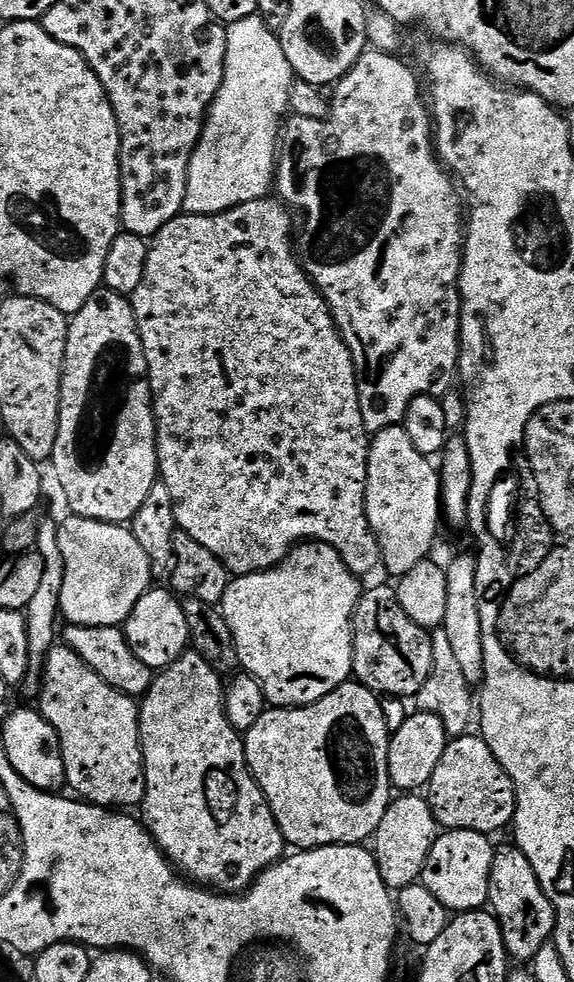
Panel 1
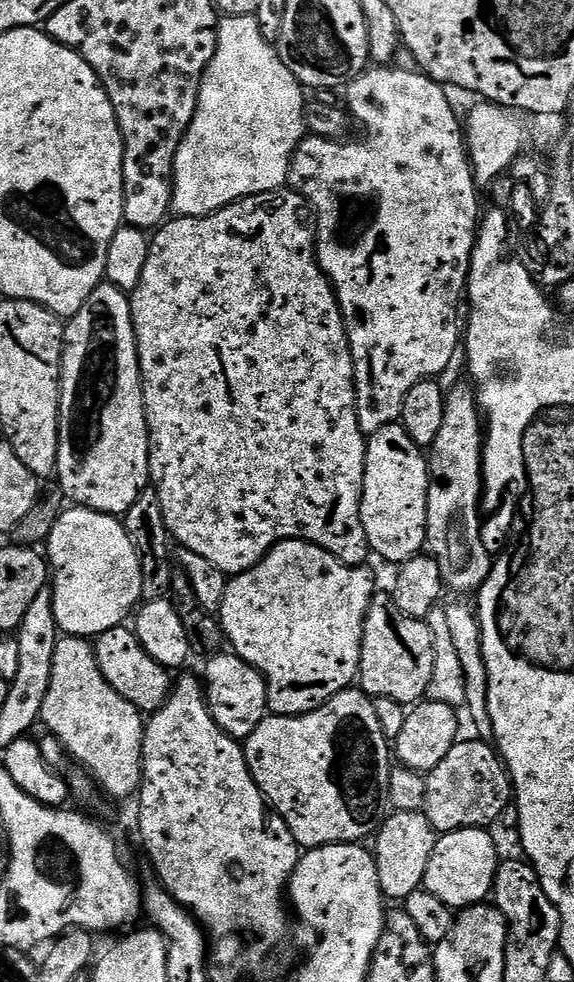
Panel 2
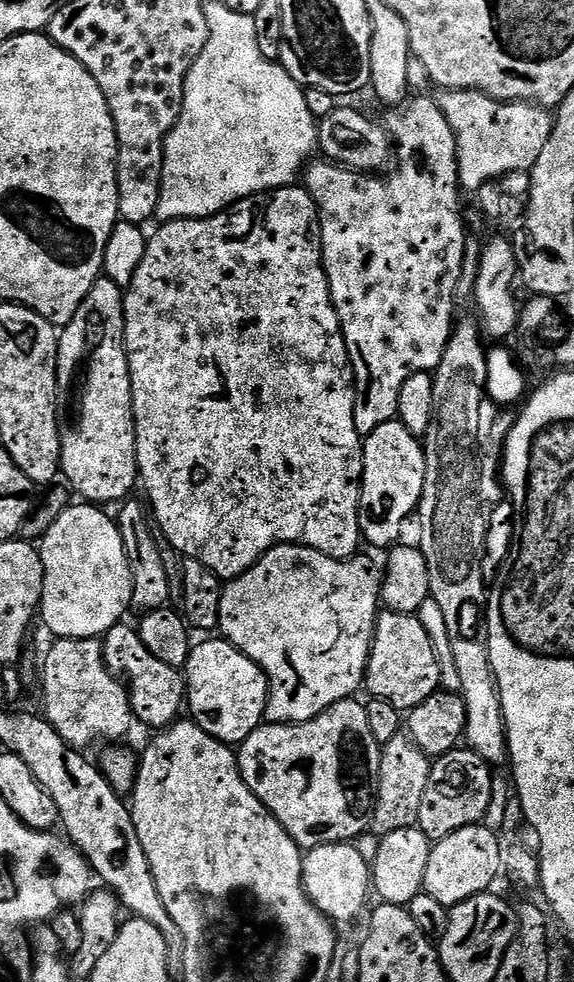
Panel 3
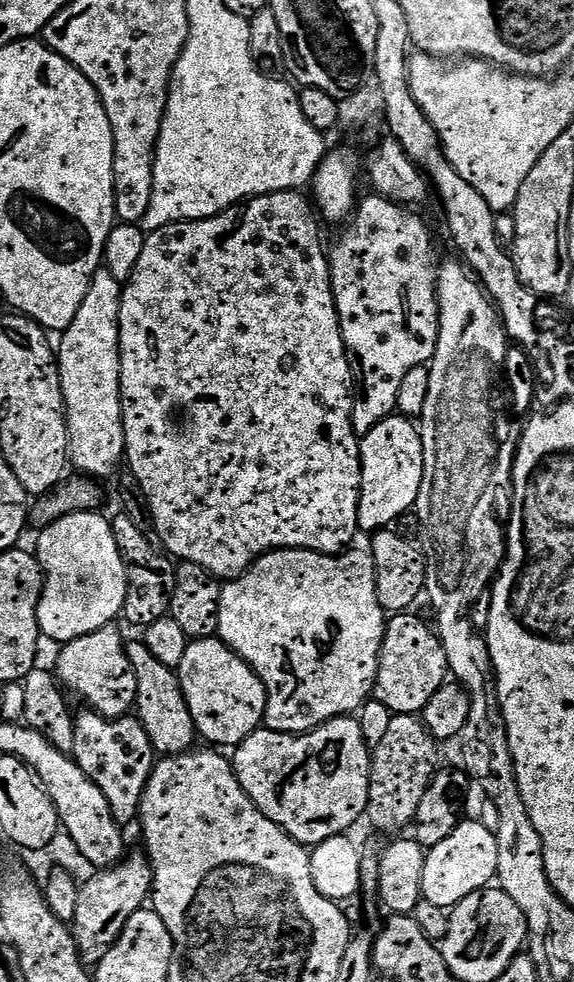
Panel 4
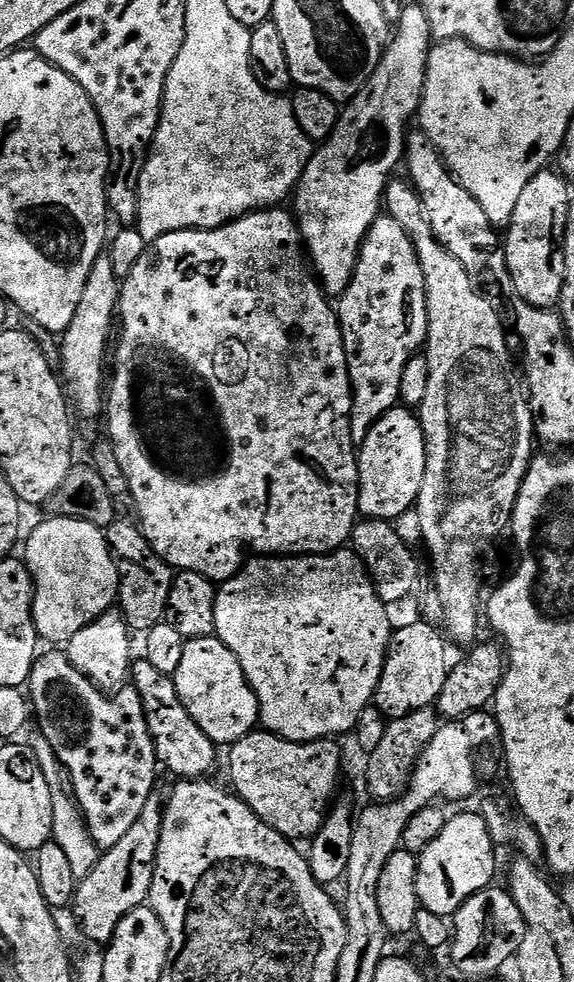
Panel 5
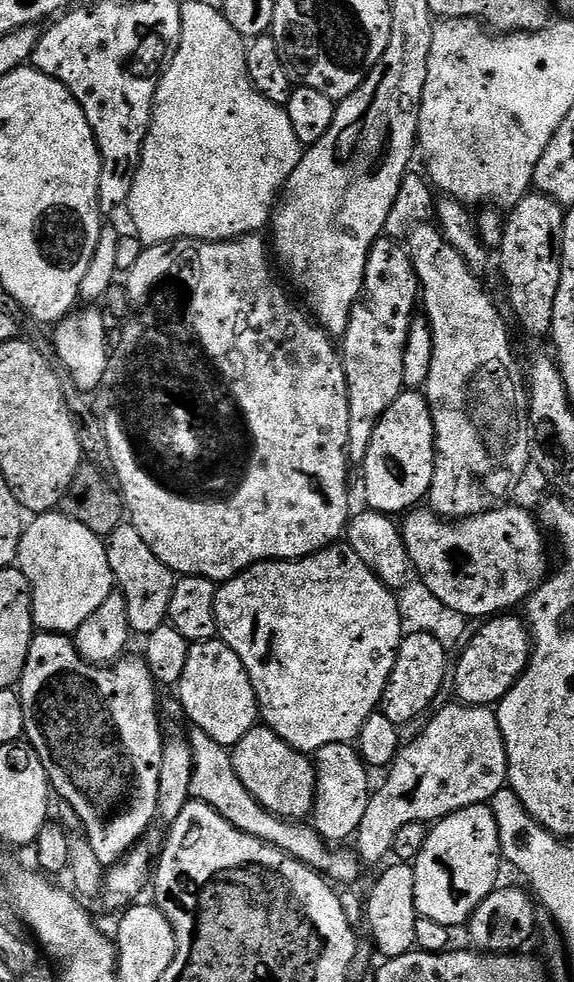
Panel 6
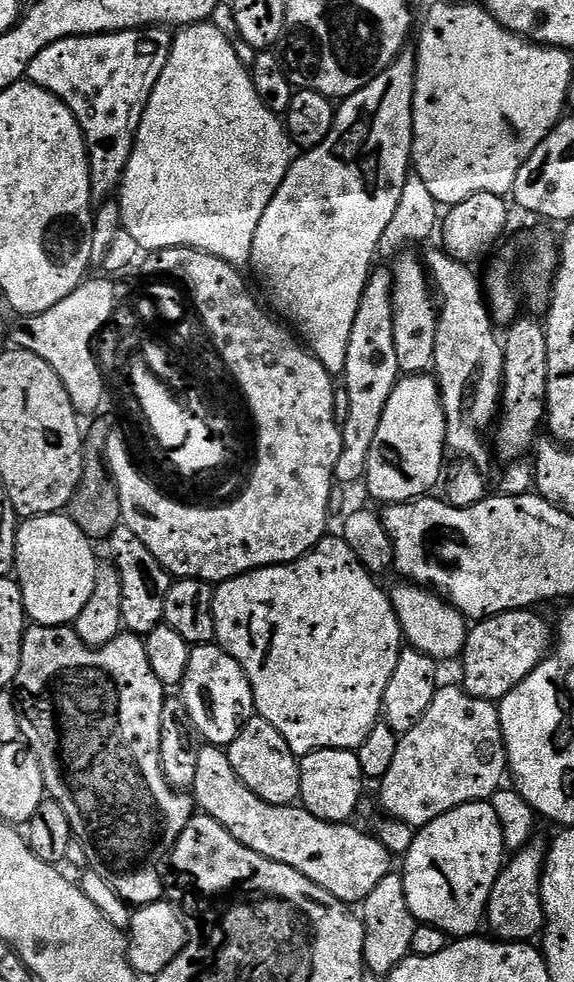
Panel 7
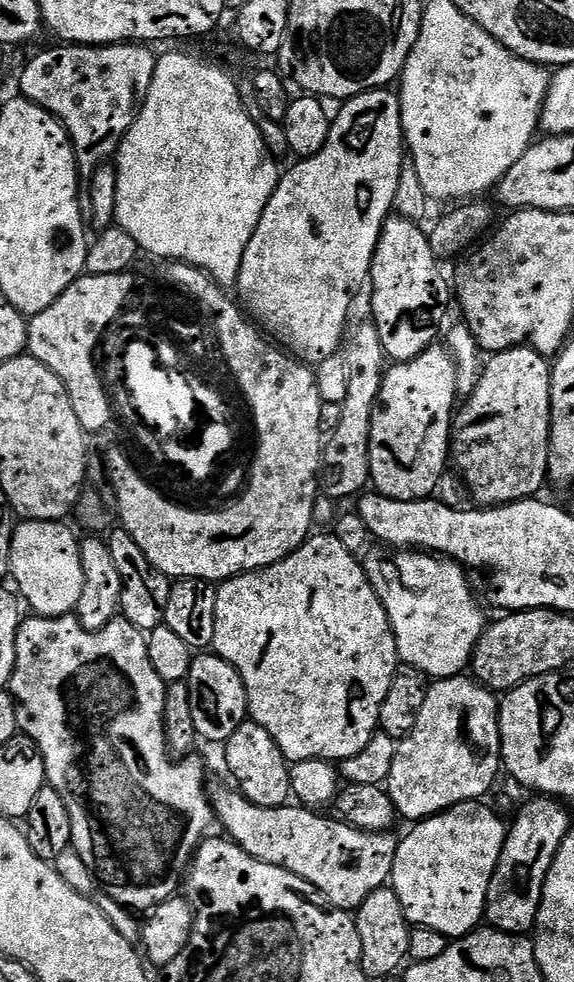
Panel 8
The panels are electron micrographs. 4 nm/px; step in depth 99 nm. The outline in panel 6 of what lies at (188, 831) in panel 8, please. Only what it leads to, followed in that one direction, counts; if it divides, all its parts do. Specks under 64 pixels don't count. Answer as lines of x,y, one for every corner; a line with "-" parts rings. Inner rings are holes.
37,631
30,642
30,650
26,654
26,666
20,675
18,691
22,698
22,714
26,714
26,726
24,735
27,743
42,758
42,766
48,775
48,782
53,793
56,792
72,807
74,815
80,819
82,835
88,840
90,847
97,854
102,865
111,866
117,860
122,859
129,850
136,845
146,834
148,828
157,823
156,810
158,806
158,770
162,770
162,746
165,733
160,732
160,716
156,713
156,691
158,685
156,679
150,674
150,666
143,655
125,654
111,666
91,664
78,654
76,645
71,635
62,632

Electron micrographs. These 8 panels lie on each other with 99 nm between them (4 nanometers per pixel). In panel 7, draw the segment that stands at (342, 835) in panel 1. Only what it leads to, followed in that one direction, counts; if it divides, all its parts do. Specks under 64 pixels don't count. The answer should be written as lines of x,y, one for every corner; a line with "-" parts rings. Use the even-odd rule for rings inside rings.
253,715
238,730
234,742
226,745
226,751
234,774
238,774
238,778
242,778
249,790
262,798
262,802
295,805
299,801
300,761
290,746
286,746
286,738
282,738
282,734
278,734
270,722

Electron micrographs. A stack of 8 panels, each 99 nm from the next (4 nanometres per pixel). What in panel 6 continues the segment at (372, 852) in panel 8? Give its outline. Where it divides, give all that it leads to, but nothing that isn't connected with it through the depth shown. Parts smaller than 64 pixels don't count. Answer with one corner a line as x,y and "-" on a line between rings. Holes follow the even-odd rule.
199,730
189,731
187,738
194,754
194,770
190,778
192,799
200,800
203,804
218,810
218,814
222,814
222,818
226,818
230,826
242,830
242,834
250,834
262,842
273,844
278,850
290,854
307,868
314,869
315,872
337,885
352,884
359,878
362,861
355,851
348,849
347,852
344,849
347,847
344,846
329,846
311,823
284,820
281,816
275,816
273,812
263,808
252,797
250,790
242,786
238,774
232,768
229,749
214,742
214,738
210,738
205,732

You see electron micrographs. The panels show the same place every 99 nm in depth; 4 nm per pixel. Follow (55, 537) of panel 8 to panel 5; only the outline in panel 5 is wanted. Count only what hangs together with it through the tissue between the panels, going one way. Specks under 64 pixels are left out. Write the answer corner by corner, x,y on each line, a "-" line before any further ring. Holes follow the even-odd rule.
53,516
51,518
44,518
44,521
33,530
32,533
27,533
26,539
22,544
22,559
28,565
28,572
32,575
32,586
36,593
32,599
32,617
36,623
36,635
41,641
49,640
49,645
64,646
70,638
74,638
74,634
78,634
78,630
82,630
82,626
86,626
90,622
94,622
103,612
109,611
117,603
120,594
120,569
118,561
112,555
112,550
108,546
108,537
101,529
96,528
90,522
82,522
74,518
62,518
61,516

